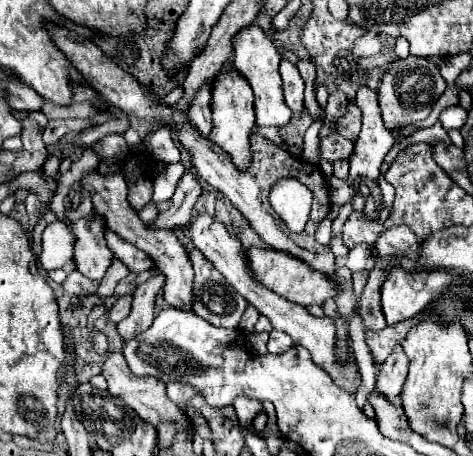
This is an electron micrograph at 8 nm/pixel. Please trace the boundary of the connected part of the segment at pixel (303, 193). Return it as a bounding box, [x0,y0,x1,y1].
[270,178,312,232]

